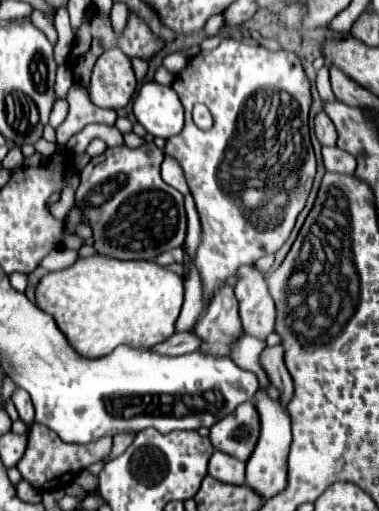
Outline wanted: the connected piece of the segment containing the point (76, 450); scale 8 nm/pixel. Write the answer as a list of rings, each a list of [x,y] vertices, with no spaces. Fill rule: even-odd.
[[[35,425],[35,429],[29,431],[29,447],[23,455],[23,459],[17,463],[17,469],[21,471],[23,479],[31,483],[39,491],[47,491],[51,487],[65,487],[71,483],[71,479],[87,465],[101,461],[107,455],[107,449],[111,449],[111,439],[95,441],[91,445],[67,445],[51,433],[51,429],[43,429],[43,425]]]

